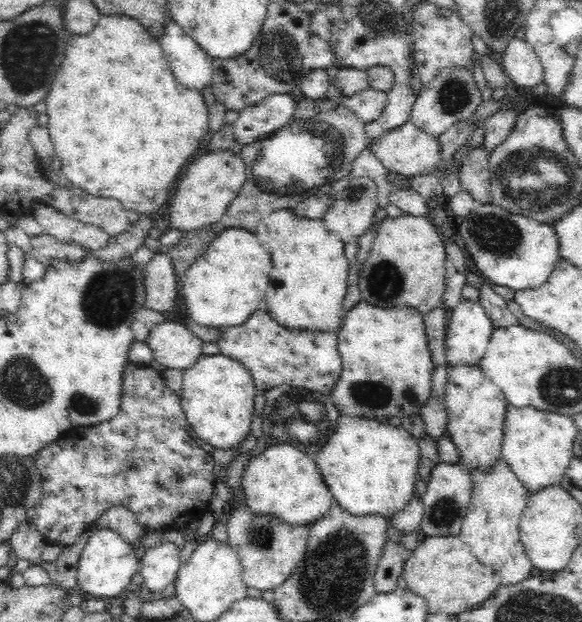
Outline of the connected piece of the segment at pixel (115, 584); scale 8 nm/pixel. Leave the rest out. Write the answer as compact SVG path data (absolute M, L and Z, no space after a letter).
M101 529L92 533L79 559L77 591L87 594L90 598L108 599L125 590L131 584L133 574L140 570L141 552L135 552L132 544L125 542L115 530Z

